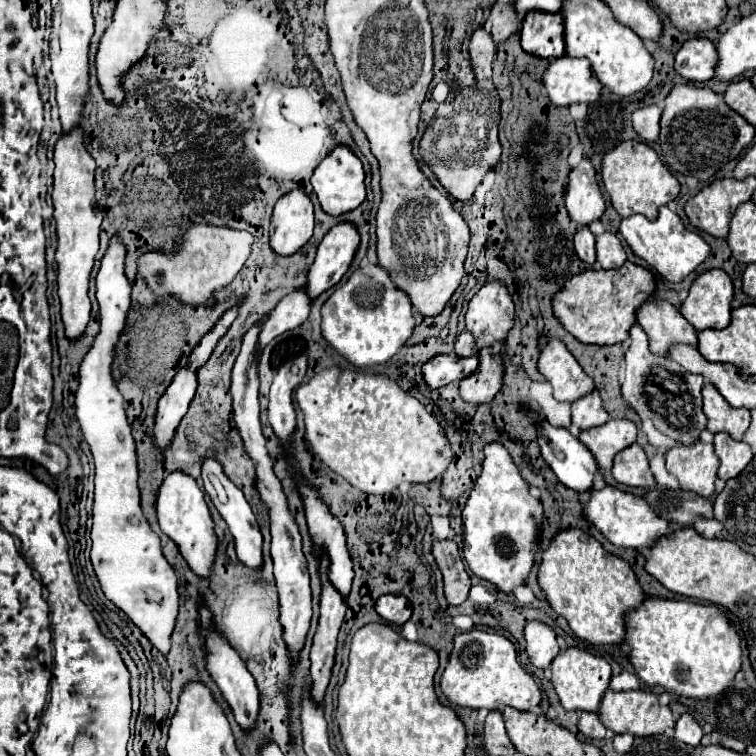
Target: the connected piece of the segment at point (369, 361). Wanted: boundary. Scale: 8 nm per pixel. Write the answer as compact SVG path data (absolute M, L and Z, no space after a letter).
M364 265L338 287L322 307L322 335L356 367L386 363L412 335L412 303L404 291L398 291L384 267Z

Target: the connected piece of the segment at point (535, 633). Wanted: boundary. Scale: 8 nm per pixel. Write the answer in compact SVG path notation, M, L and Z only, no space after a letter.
M530 621L524 627L524 639L526 639L526 653L530 663L540 669L550 667L552 659L560 651L554 631L542 621Z

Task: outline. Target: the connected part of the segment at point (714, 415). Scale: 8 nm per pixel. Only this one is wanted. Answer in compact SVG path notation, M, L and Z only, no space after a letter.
M710 383L702 387L702 397L704 397L704 415L708 419L706 429L710 433L726 431L740 441L746 429L750 427L750 411L742 407L740 409L730 407L728 401Z

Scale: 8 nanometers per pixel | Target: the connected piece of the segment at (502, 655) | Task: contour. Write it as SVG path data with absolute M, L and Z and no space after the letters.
M476 629L454 637L454 651L442 673L440 689L452 705L470 709L500 711L500 707L514 707L520 711L532 711L542 701L538 683L518 663L516 647L504 635Z

